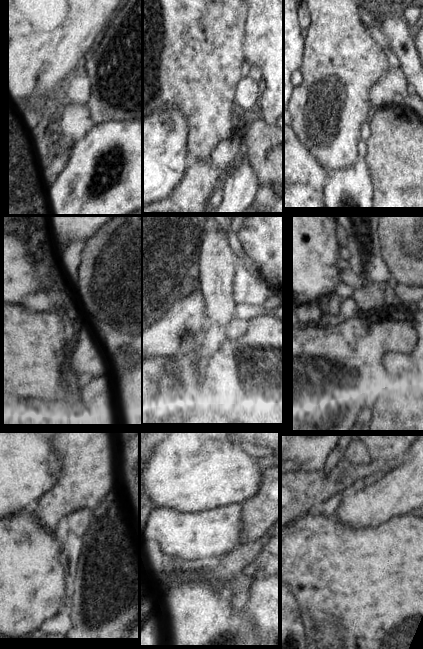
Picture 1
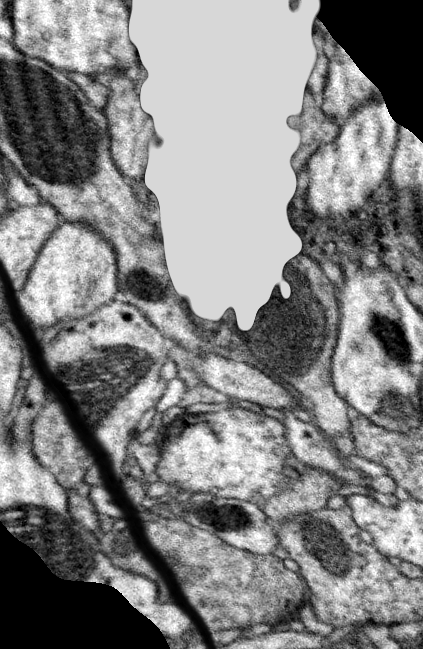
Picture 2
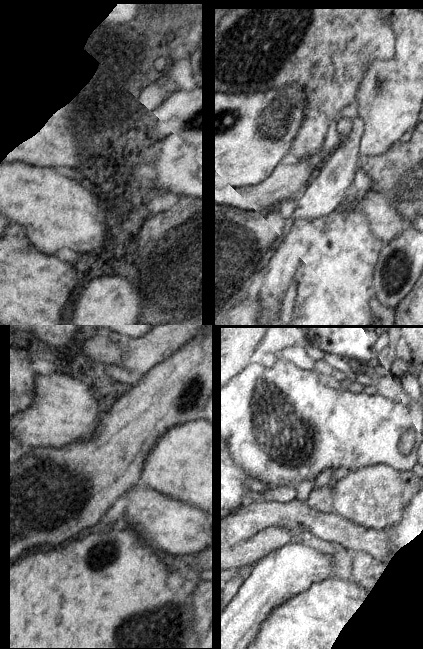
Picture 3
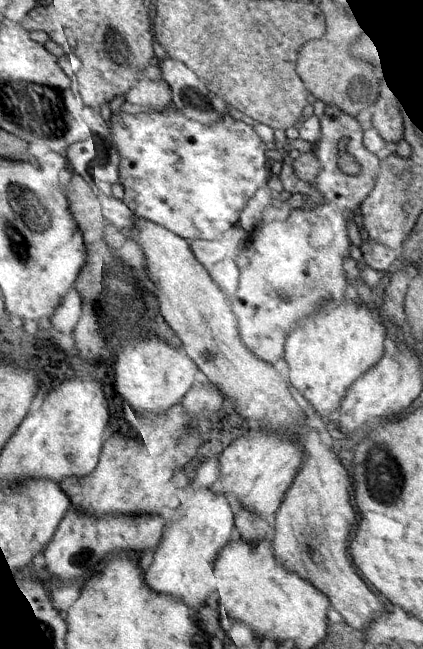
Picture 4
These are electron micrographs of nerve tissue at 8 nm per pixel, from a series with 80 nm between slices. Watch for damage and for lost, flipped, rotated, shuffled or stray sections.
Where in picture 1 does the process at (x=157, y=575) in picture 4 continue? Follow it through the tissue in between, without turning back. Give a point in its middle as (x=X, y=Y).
(x=13, y=467)

